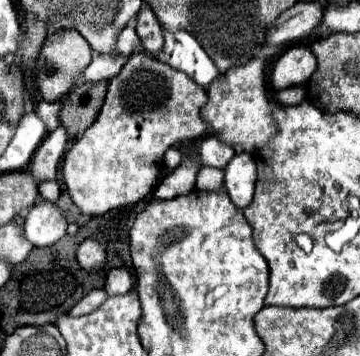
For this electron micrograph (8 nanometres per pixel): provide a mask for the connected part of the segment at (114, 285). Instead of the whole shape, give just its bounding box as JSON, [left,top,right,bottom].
[105,267,133,295]

